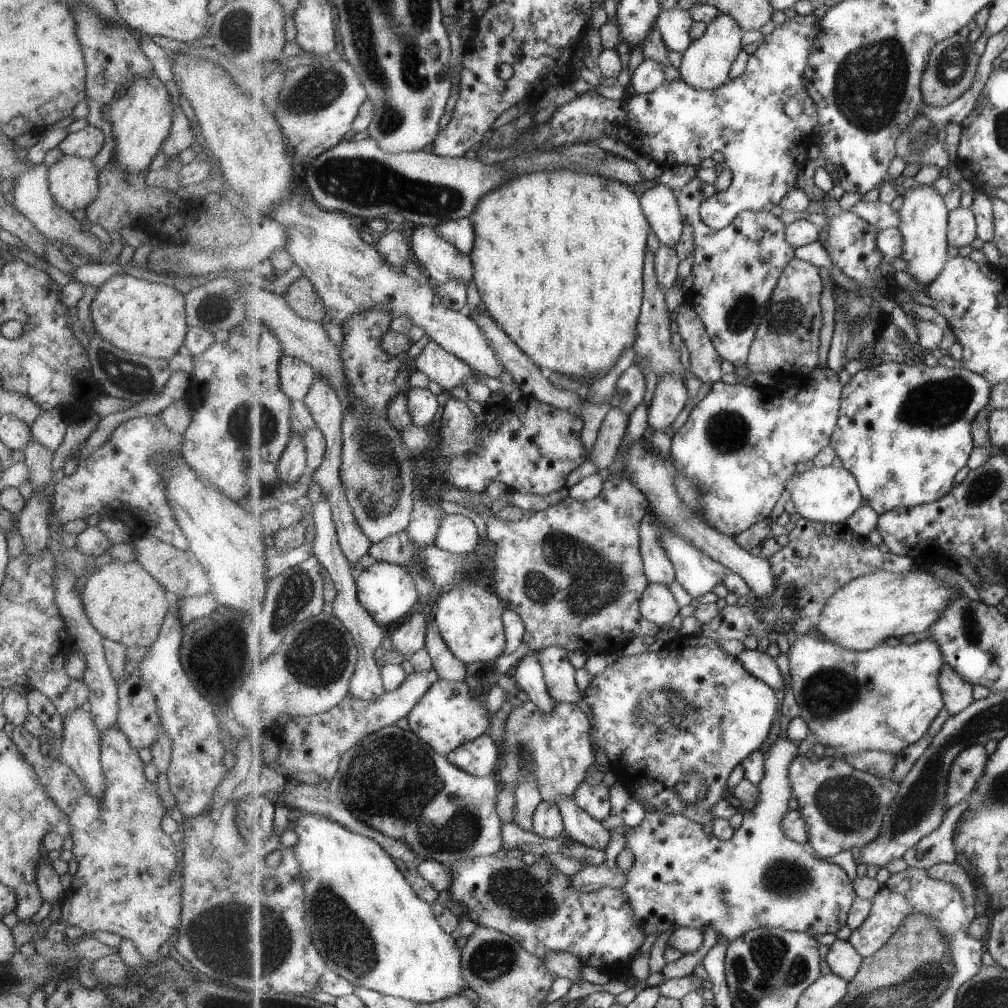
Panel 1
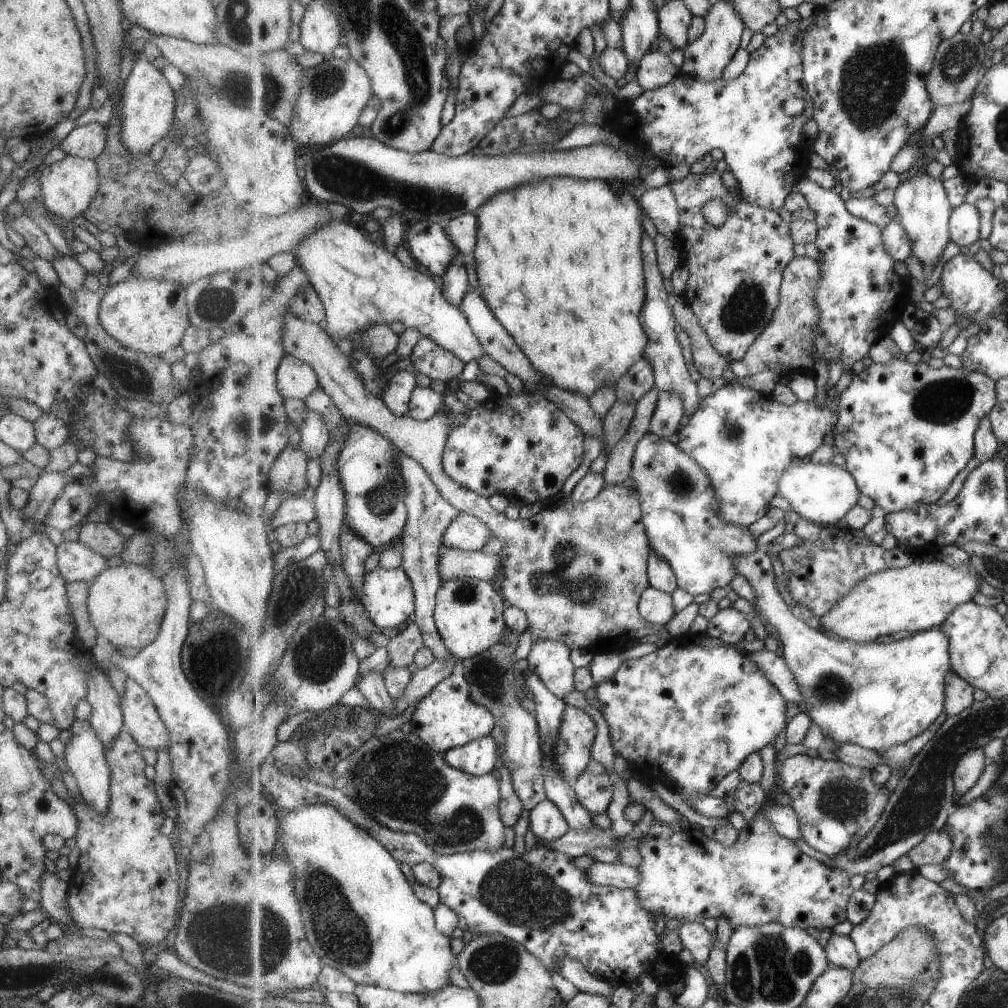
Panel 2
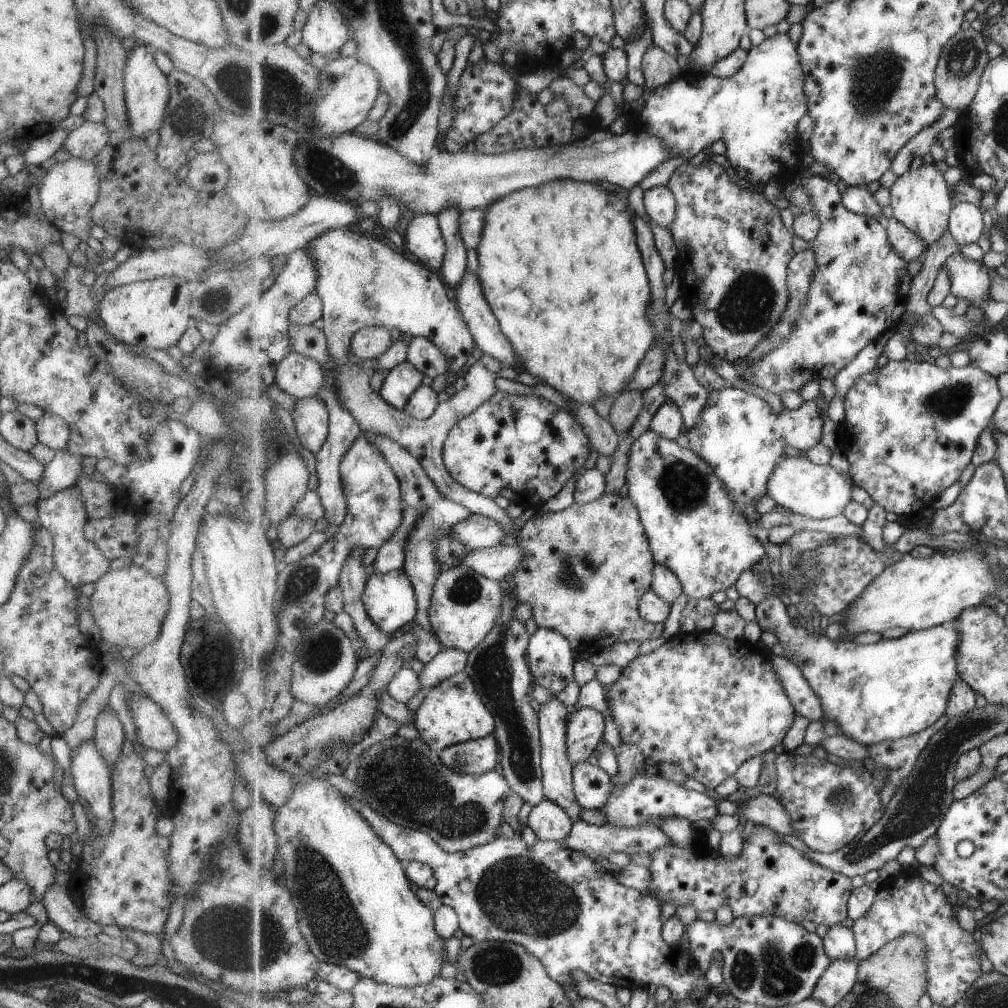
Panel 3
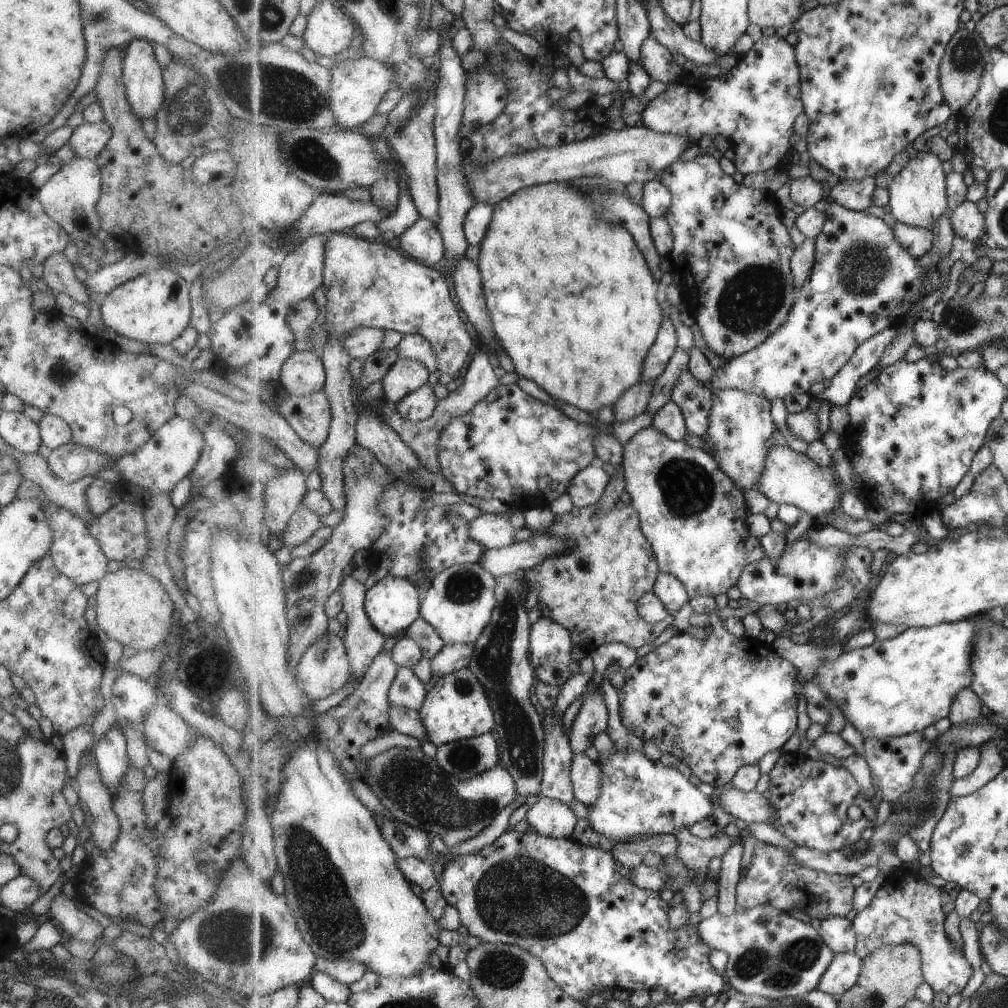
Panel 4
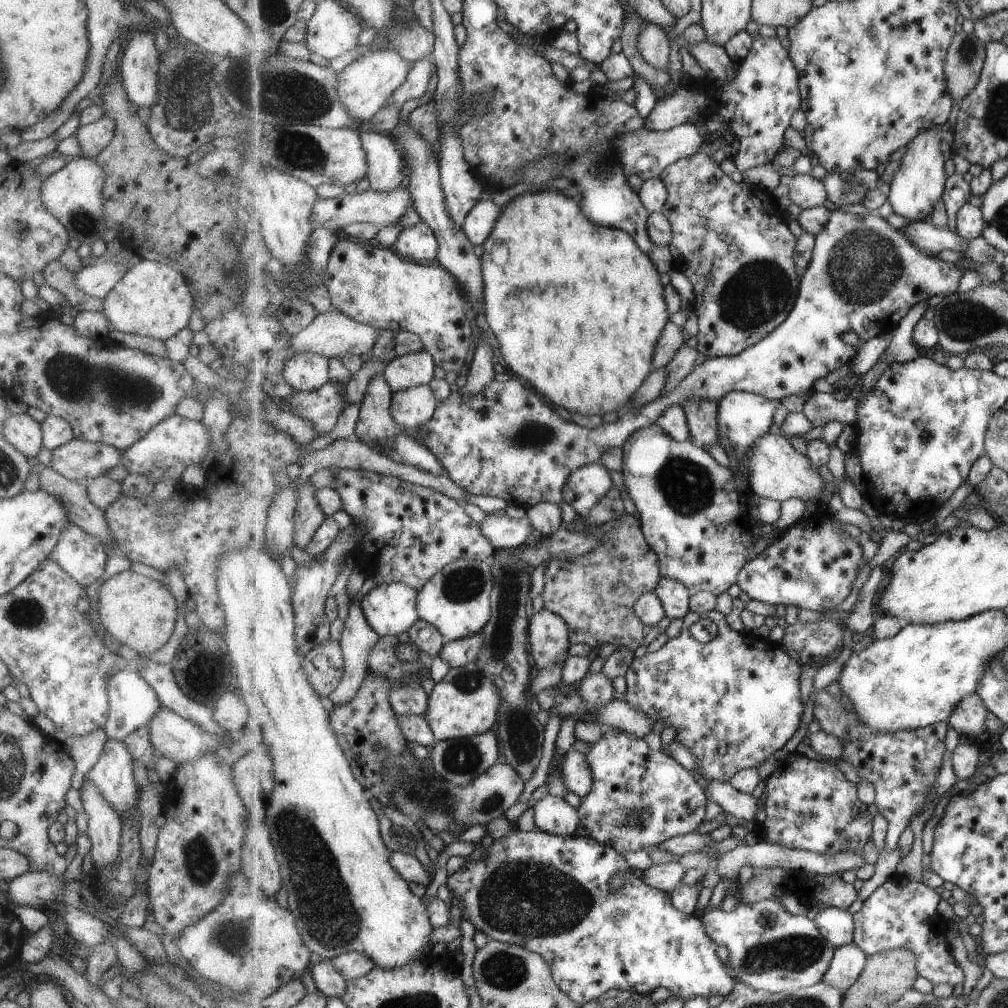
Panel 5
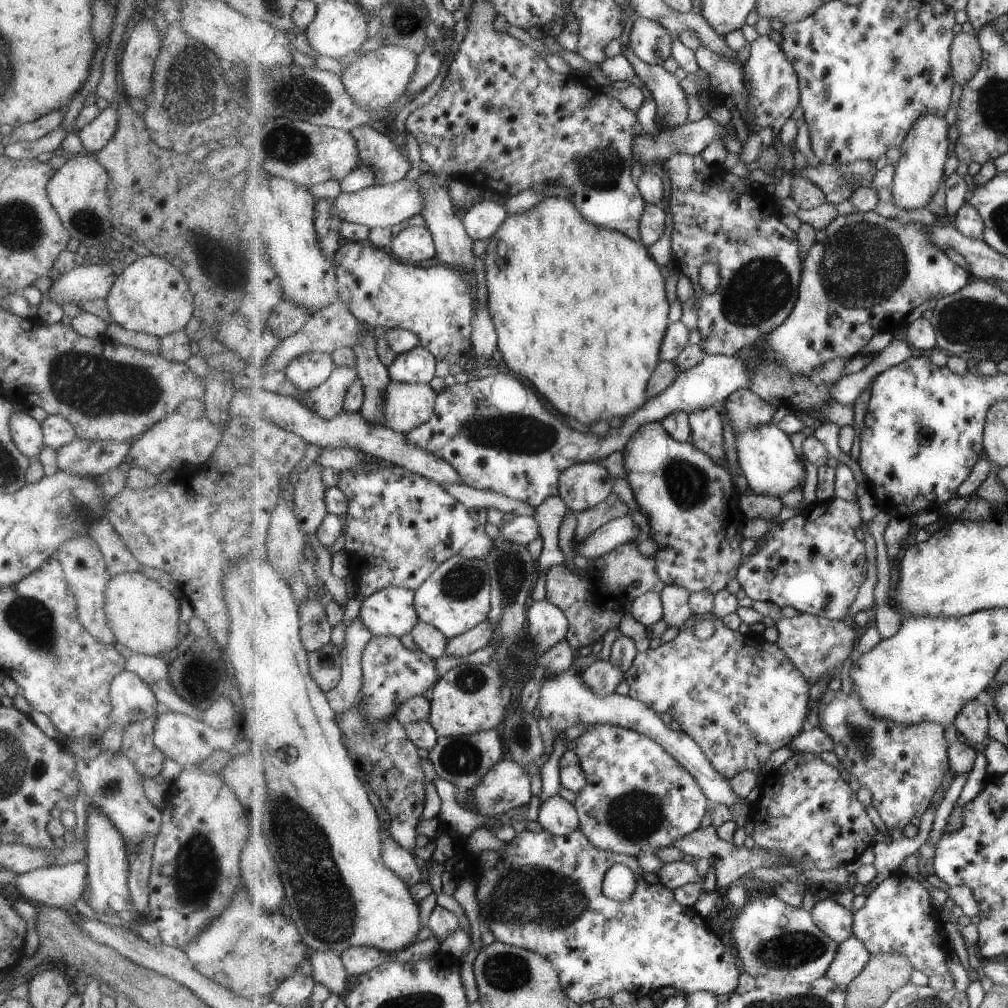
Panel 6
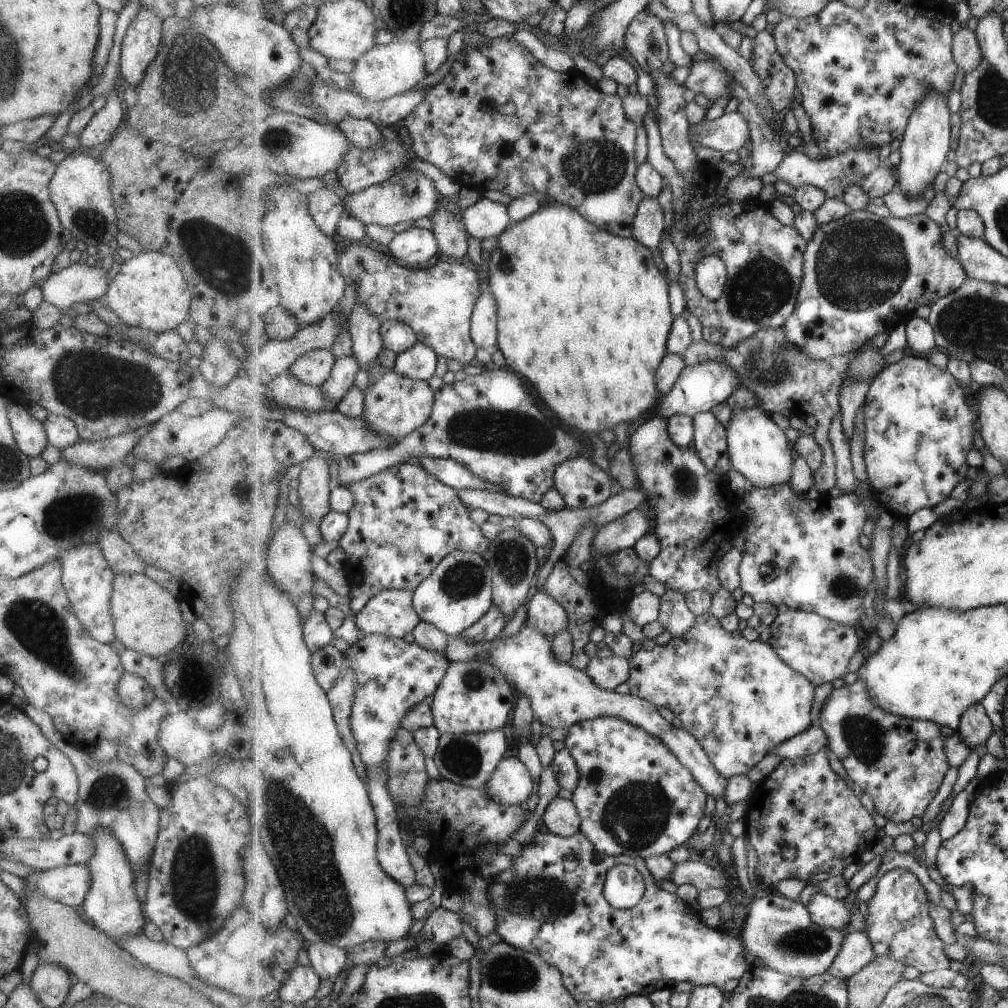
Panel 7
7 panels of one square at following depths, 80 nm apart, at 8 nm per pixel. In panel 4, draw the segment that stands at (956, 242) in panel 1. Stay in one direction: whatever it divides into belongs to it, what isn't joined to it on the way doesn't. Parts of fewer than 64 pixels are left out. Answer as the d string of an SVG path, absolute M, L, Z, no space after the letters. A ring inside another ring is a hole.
M965 200L949 215L952 227L960 238L975 242L987 232L986 214L982 204Z

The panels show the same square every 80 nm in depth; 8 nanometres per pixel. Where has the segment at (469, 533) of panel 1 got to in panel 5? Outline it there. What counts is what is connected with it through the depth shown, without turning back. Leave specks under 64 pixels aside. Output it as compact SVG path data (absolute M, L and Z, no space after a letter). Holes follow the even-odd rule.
M489 513L480 524L483 536L494 544L496 551L516 549L523 543L531 541L529 534L531 528L534 528L527 515L517 520L513 515L495 516Z

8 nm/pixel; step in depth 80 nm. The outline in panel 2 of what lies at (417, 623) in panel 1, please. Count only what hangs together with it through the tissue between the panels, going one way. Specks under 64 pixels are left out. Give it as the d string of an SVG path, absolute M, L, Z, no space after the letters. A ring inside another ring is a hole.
M414 621L390 640L387 646L390 662L386 669L411 666L423 645L422 628Z

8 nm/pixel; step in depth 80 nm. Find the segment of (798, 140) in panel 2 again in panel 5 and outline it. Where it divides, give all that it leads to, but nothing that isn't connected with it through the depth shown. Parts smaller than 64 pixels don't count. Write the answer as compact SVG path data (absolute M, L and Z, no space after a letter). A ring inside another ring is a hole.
M758 35L749 54L740 61L737 76L730 83L716 88L705 80L683 80L680 87L670 95L658 99L653 112L646 116L644 127L654 131L668 131L692 123L691 118L695 115L709 126L714 116L720 116L728 127L725 130L730 130L738 139L740 147L735 162L738 173L745 172L749 168L773 162L777 152L785 146L785 135L791 126L791 118L802 108L801 78L788 48L781 44L779 38Z

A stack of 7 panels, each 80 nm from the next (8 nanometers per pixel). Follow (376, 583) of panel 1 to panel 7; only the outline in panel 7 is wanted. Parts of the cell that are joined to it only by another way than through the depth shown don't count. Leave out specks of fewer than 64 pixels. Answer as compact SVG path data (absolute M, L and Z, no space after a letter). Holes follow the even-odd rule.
M387 589L355 615L356 623L365 634L381 634L403 638L422 623L414 605L414 592Z

